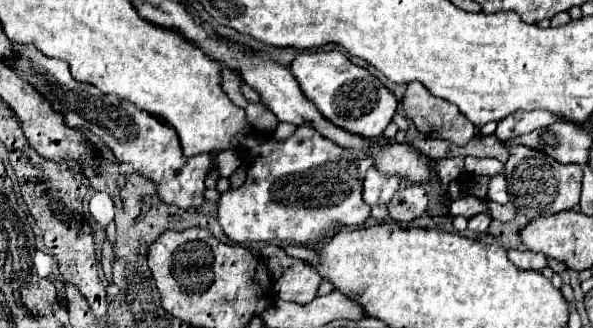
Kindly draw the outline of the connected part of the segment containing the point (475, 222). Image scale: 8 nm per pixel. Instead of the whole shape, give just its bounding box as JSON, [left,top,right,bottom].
[468,214,492,234]

